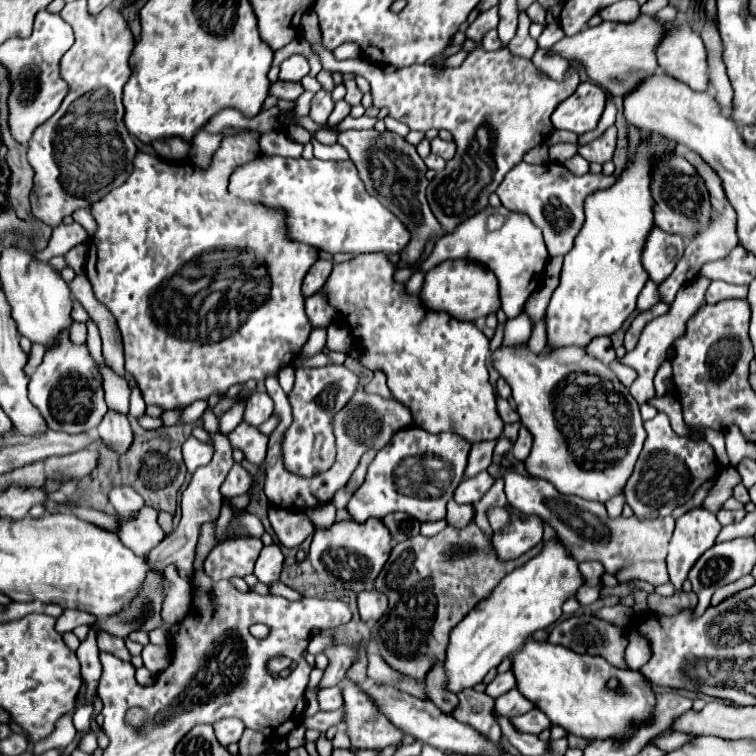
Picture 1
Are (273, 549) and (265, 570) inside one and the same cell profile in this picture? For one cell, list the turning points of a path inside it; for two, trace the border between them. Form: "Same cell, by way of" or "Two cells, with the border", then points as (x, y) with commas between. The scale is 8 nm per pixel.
Same cell, by way of (266, 560)

